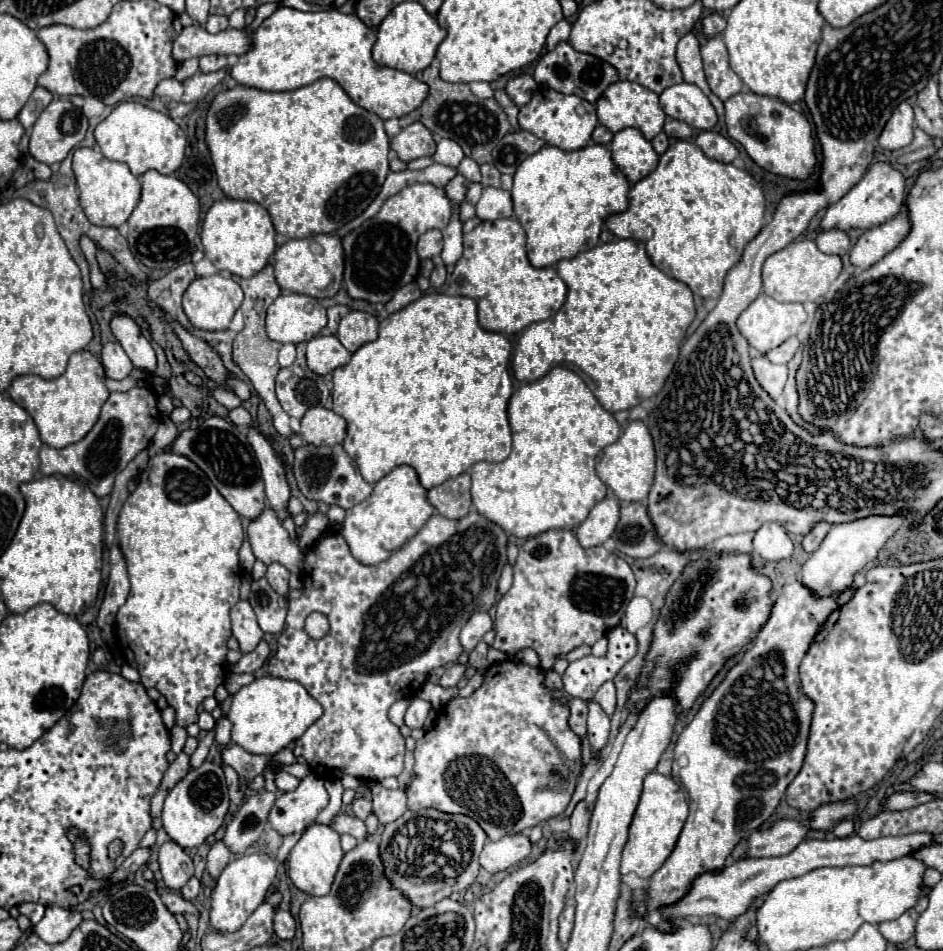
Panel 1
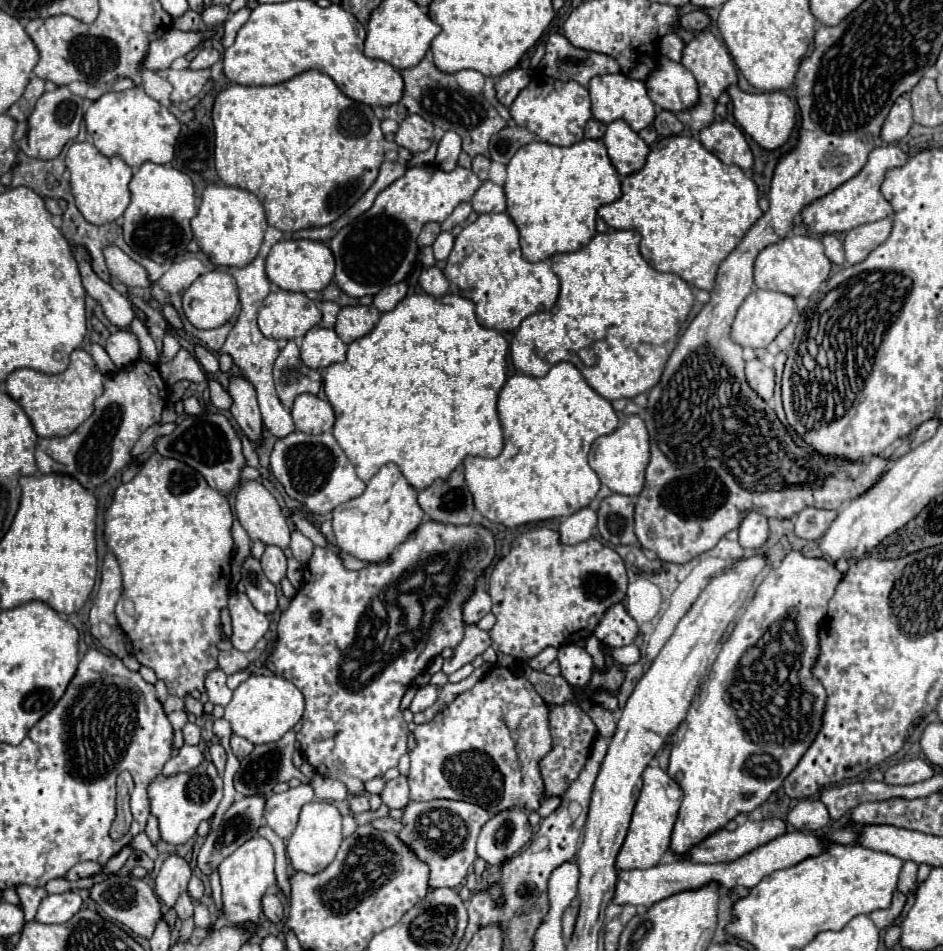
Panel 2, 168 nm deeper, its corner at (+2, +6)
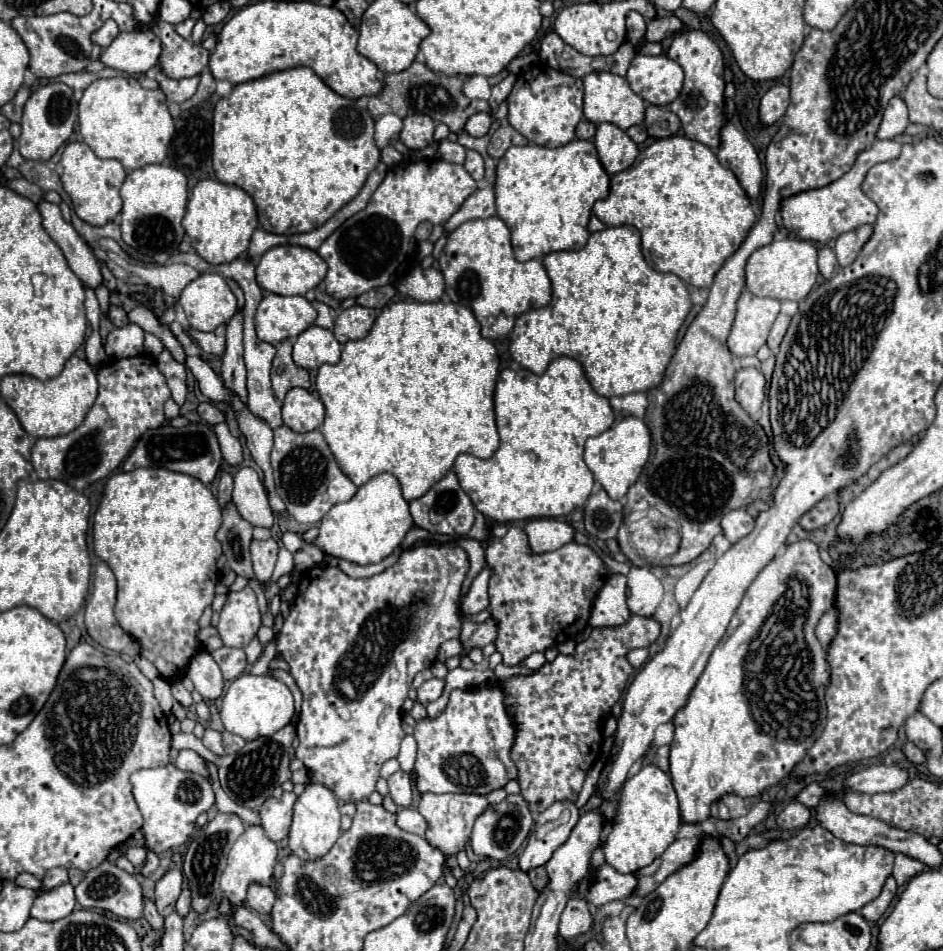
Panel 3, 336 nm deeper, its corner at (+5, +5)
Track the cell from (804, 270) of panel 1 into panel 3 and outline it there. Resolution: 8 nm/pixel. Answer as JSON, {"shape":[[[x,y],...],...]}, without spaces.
{"shape":[[[787,237],[781,241],[771,241],[765,247],[759,247],[751,253],[745,267],[745,283],[747,289],[757,297],[771,297],[777,301],[791,299],[801,301],[807,297],[811,287],[815,285],[819,275],[817,269],[817,247],[809,241]]]}

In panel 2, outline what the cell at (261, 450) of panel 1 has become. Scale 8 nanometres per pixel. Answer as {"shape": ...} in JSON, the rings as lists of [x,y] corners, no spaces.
{"shape":[[[230,378],[228,392],[234,400],[230,412],[236,418],[240,430],[254,446],[260,446],[264,440],[264,436],[262,436],[264,426],[262,426],[262,416],[260,416],[254,386],[244,378]]]}

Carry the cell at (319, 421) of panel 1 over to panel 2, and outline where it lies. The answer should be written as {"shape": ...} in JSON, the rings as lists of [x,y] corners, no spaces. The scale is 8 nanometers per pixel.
{"shape":[[[300,394],[294,400],[292,418],[296,428],[306,434],[324,434],[334,426],[334,410],[330,402],[314,394]]]}

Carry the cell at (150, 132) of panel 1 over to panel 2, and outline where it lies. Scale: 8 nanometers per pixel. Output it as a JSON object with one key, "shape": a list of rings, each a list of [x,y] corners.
{"shape":[[[136,86],[122,92],[102,94],[84,116],[92,144],[104,156],[120,156],[128,166],[138,168],[144,162],[168,164],[174,158],[174,146],[180,136],[180,122],[170,110]]]}

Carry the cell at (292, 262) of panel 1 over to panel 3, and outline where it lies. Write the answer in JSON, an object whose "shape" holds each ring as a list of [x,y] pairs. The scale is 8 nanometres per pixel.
{"shape":[[[279,245],[269,249],[259,265],[257,265],[257,283],[261,289],[277,293],[277,295],[305,295],[309,289],[315,289],[327,273],[327,263],[323,263],[323,259],[307,249],[307,247],[299,247],[299,245]]]}

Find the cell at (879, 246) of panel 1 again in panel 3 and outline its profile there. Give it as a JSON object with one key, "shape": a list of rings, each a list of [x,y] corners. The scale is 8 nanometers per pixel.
{"shape":[[[863,225],[859,229],[853,229],[849,233],[843,233],[837,237],[835,241],[835,255],[841,267],[847,267],[855,261],[855,255],[861,251],[863,243],[867,243],[867,239],[871,237],[871,225]]]}

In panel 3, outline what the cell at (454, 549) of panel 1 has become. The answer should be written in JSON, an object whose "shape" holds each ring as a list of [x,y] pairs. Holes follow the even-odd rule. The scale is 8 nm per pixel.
{"shape":[[[423,545],[423,547],[411,547],[411,549],[405,549],[401,553],[401,557],[397,559],[395,565],[391,565],[389,569],[385,569],[383,573],[379,575],[373,575],[369,579],[353,579],[349,575],[345,575],[339,567],[319,567],[319,577],[313,579],[313,569],[305,571],[301,581],[299,581],[299,589],[297,589],[297,597],[295,597],[295,605],[291,609],[291,615],[285,619],[283,627],[281,627],[281,635],[279,635],[279,641],[277,641],[277,651],[281,653],[281,657],[289,663],[291,667],[291,675],[293,679],[297,681],[301,693],[303,693],[303,709],[301,709],[301,717],[299,717],[299,723],[297,723],[297,737],[299,737],[299,745],[295,749],[295,757],[301,759],[305,763],[305,767],[311,771],[311,781],[315,783],[323,783],[327,785],[337,799],[345,801],[345,803],[357,803],[357,801],[363,801],[367,799],[373,791],[375,791],[375,783],[379,779],[379,769],[381,765],[387,761],[387,759],[393,759],[397,757],[399,753],[399,743],[401,739],[405,737],[405,731],[401,727],[401,705],[403,701],[407,699],[407,693],[411,689],[411,681],[413,677],[431,667],[435,657],[437,657],[437,651],[441,647],[443,641],[447,639],[455,639],[459,637],[461,633],[461,613],[459,611],[459,595],[461,595],[461,583],[467,575],[467,569],[469,569],[469,559],[467,559],[467,553],[461,549],[461,547],[441,547],[441,545]],[[439,559],[445,559],[449,565],[451,565],[451,571],[449,571],[449,585],[445,589],[445,597],[441,601],[441,605],[433,611],[435,615],[429,617],[427,613],[419,611],[419,603],[423,599],[427,599],[427,593],[433,591],[433,579],[439,575],[437,573],[437,561]]]}

